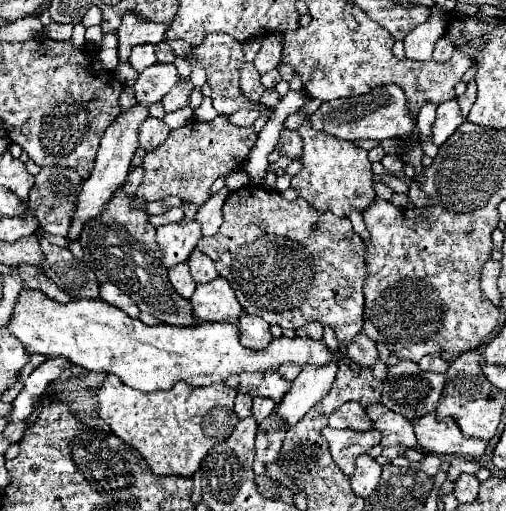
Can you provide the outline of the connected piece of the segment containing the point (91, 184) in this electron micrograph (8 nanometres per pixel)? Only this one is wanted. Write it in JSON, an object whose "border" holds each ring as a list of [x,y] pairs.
{"border":[[[134,104],[134,108],[130,108],[130,112],[122,112],[120,116],[114,118],[114,122],[106,128],[102,142],[100,142],[100,150],[94,162],[94,170],[92,174],[84,180],[84,186],[78,194],[78,208],[76,214],[72,218],[72,226],[70,226],[70,234],[68,240],[76,240],[82,224],[88,222],[90,218],[96,218],[100,214],[100,210],[104,208],[104,202],[108,202],[112,198],[112,192],[122,186],[126,182],[126,176],[130,172],[130,160],[138,148],[138,128],[142,126],[142,122],[148,118],[148,108],[144,104]]]}

